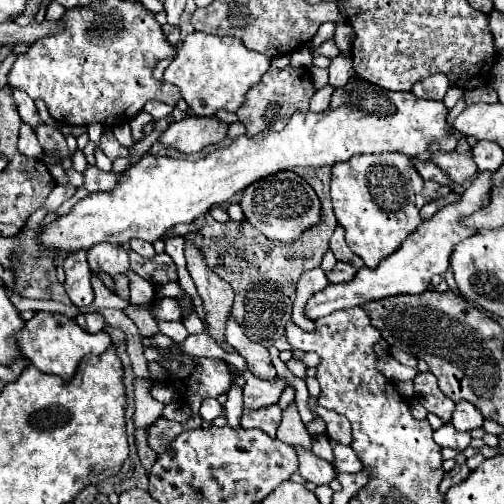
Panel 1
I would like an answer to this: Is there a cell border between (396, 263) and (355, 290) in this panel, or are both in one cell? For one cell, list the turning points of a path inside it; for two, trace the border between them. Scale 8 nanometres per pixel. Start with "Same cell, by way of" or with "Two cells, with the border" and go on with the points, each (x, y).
Same cell, by way of (361, 287)

